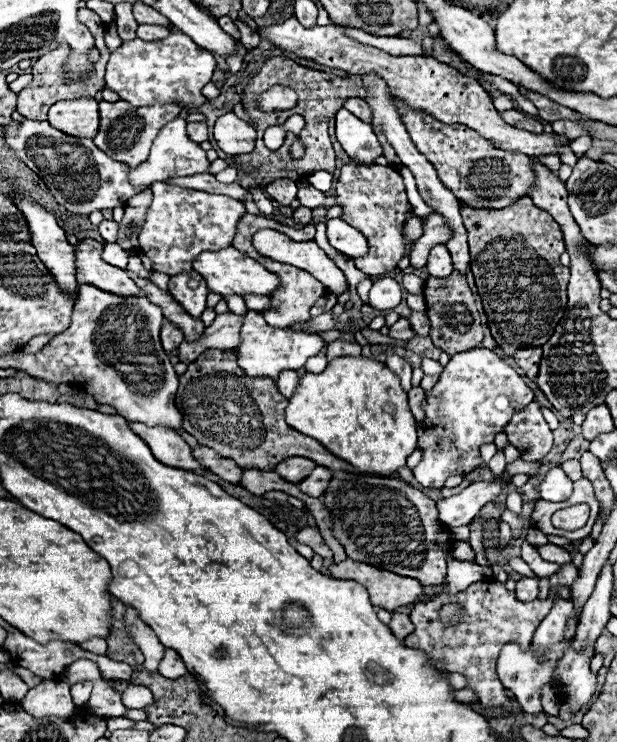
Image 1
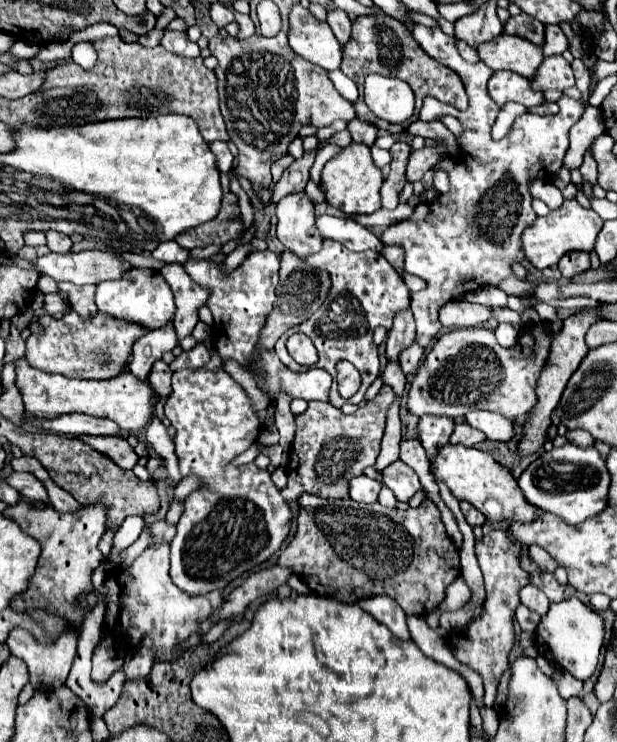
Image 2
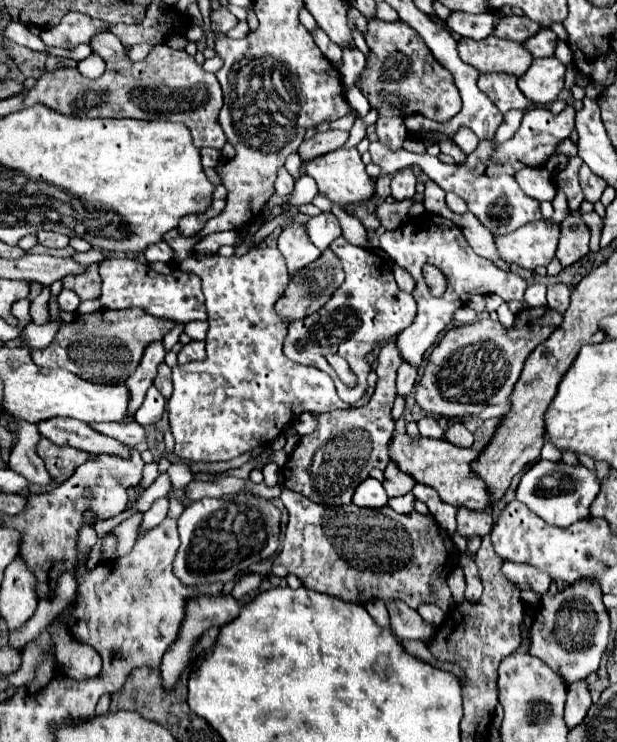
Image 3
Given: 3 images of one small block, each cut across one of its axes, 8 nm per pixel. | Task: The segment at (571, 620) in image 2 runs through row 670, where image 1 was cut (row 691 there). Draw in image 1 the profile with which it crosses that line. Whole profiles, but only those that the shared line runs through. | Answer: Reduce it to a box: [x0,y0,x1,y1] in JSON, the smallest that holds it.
[554,650,596,712]

